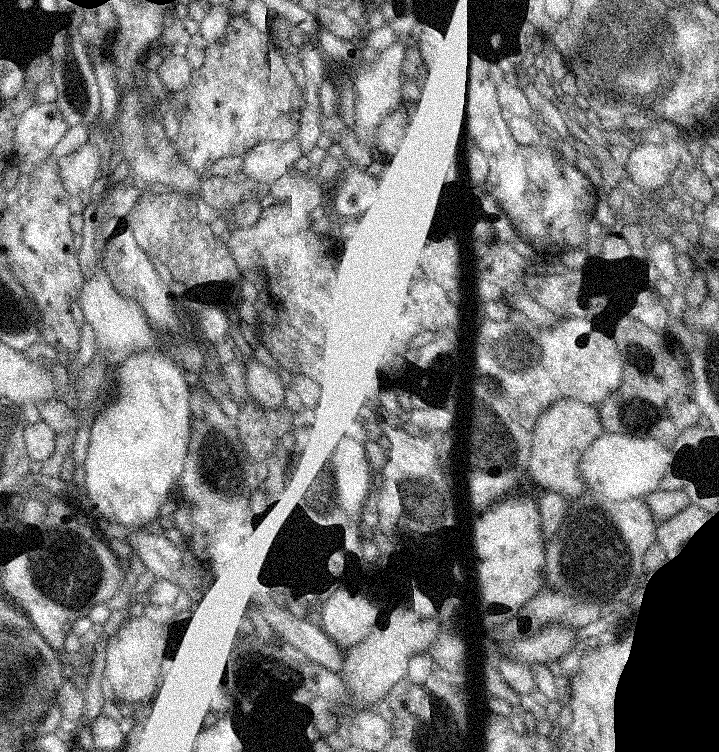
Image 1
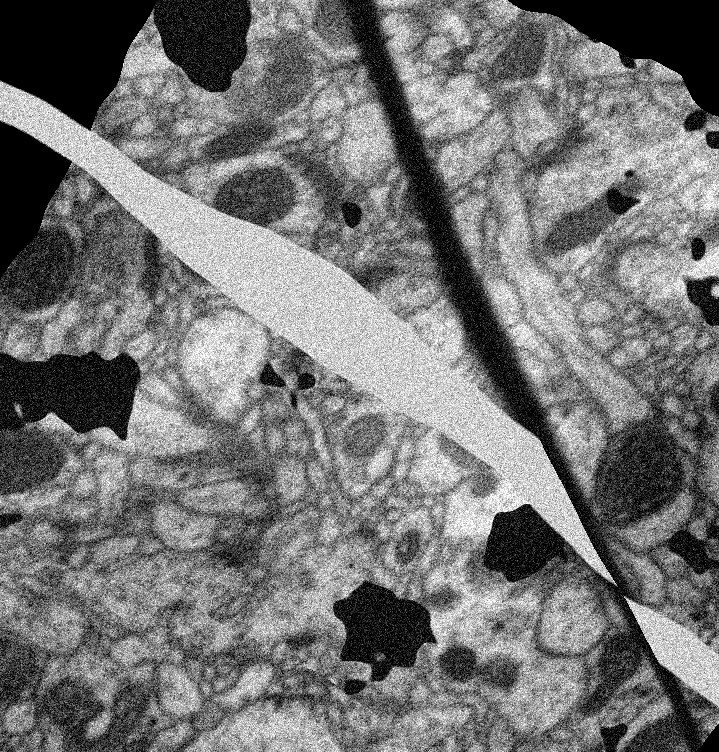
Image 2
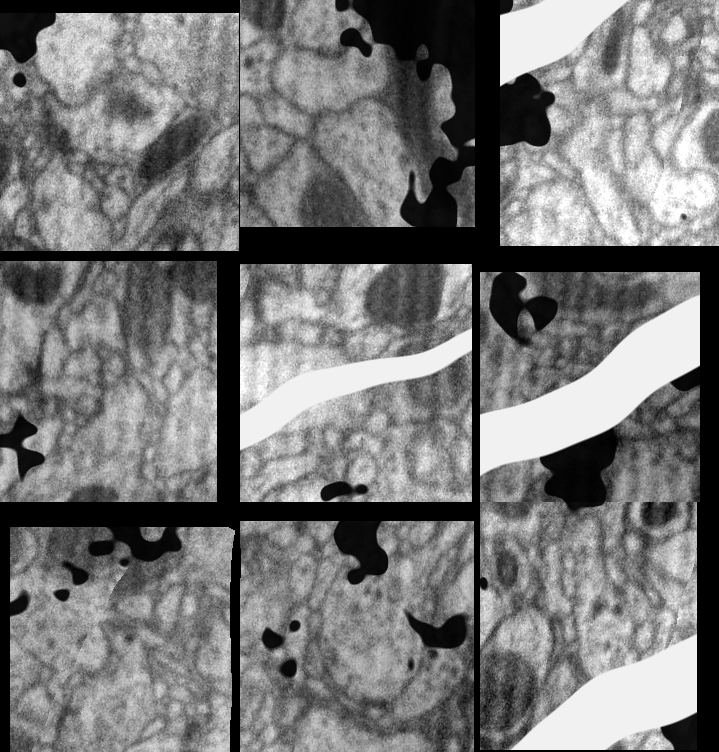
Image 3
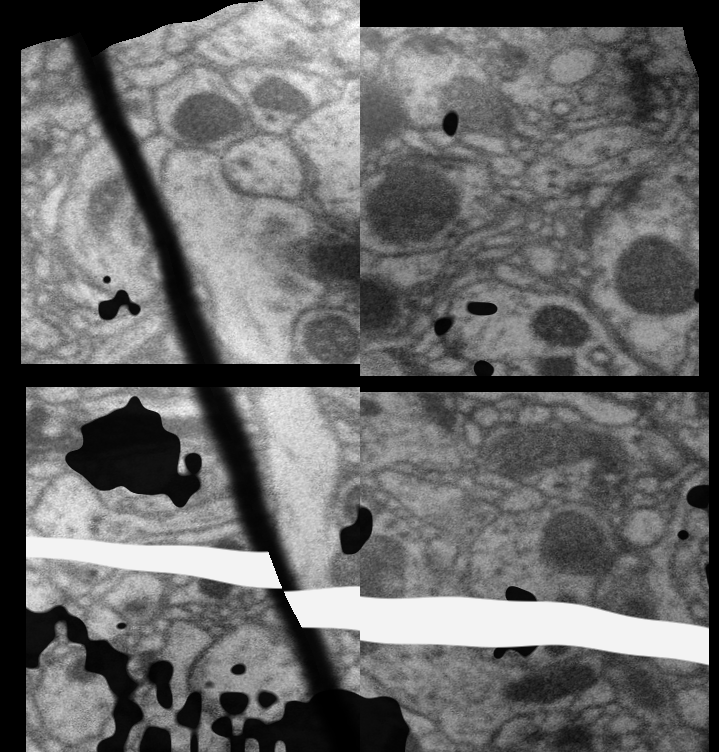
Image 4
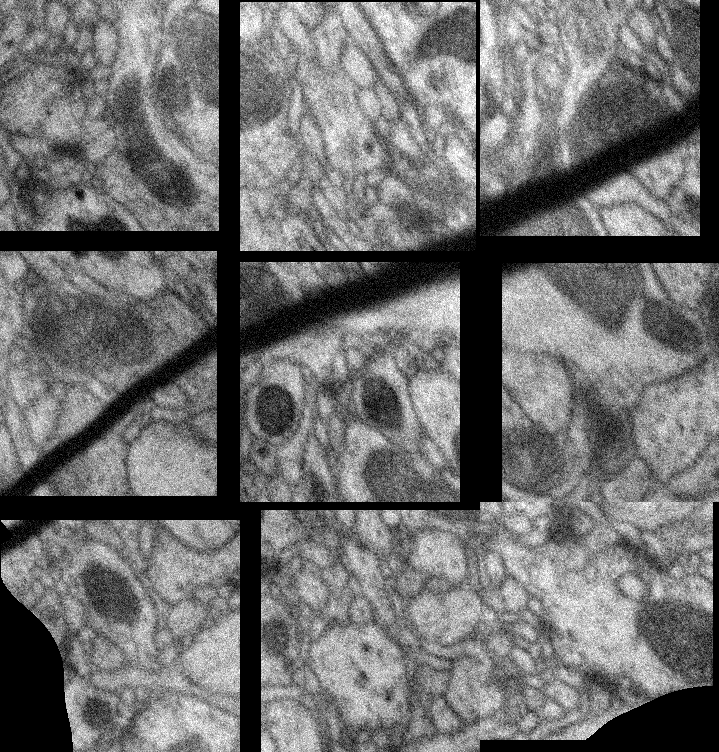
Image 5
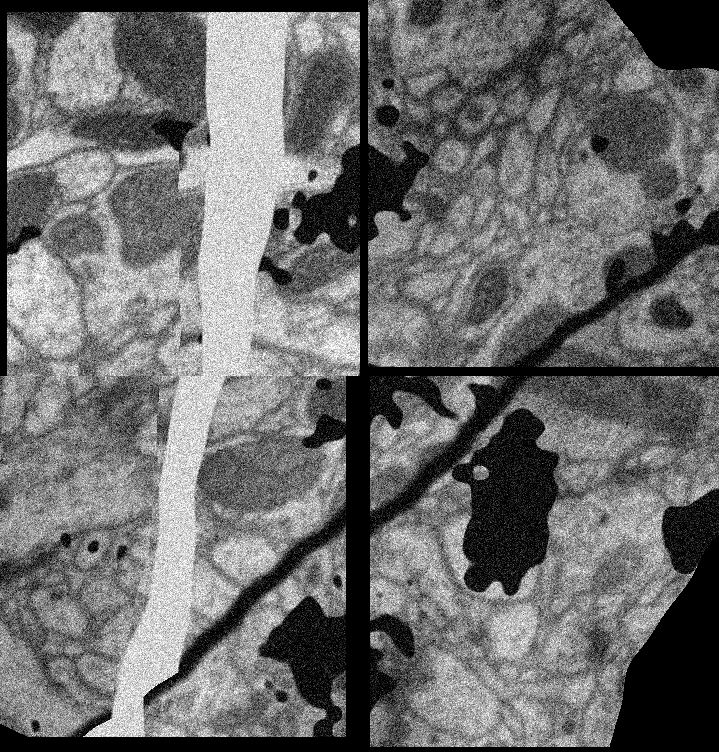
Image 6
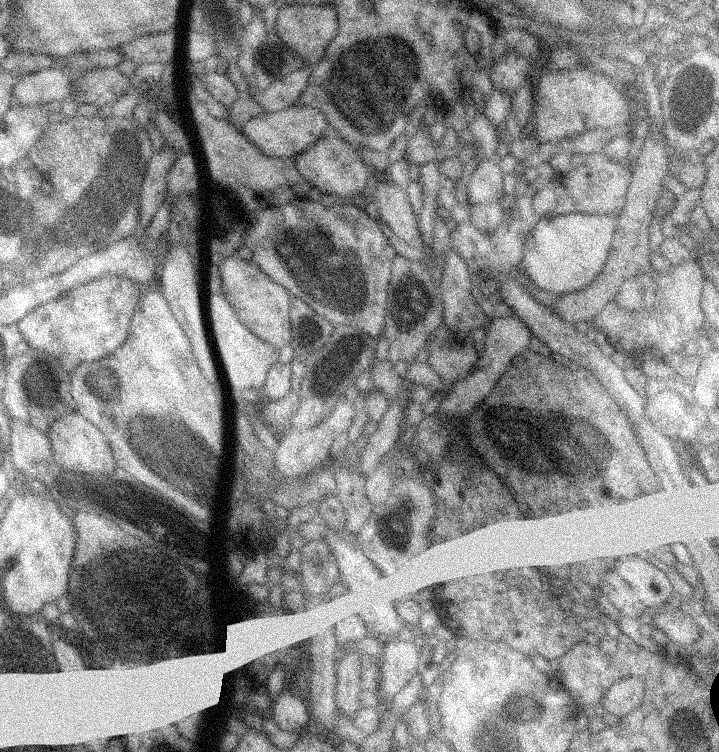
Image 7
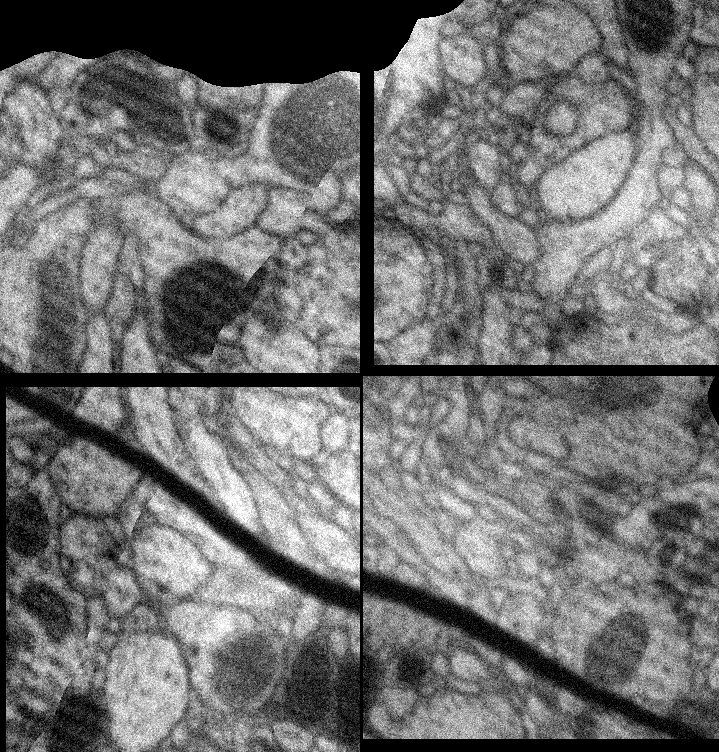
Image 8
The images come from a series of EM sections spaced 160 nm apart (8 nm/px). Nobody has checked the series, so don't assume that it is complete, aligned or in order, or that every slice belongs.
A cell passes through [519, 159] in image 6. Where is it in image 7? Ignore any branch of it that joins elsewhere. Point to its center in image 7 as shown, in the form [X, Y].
[376, 611]

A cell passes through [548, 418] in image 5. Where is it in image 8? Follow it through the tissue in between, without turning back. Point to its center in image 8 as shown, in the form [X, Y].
[291, 425]

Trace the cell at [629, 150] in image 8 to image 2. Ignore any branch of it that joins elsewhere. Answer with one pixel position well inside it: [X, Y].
[220, 354]

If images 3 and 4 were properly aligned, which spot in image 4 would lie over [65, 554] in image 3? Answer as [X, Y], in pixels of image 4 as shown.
[598, 558]

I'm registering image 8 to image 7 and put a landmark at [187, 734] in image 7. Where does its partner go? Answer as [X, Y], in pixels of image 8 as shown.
[287, 746]

